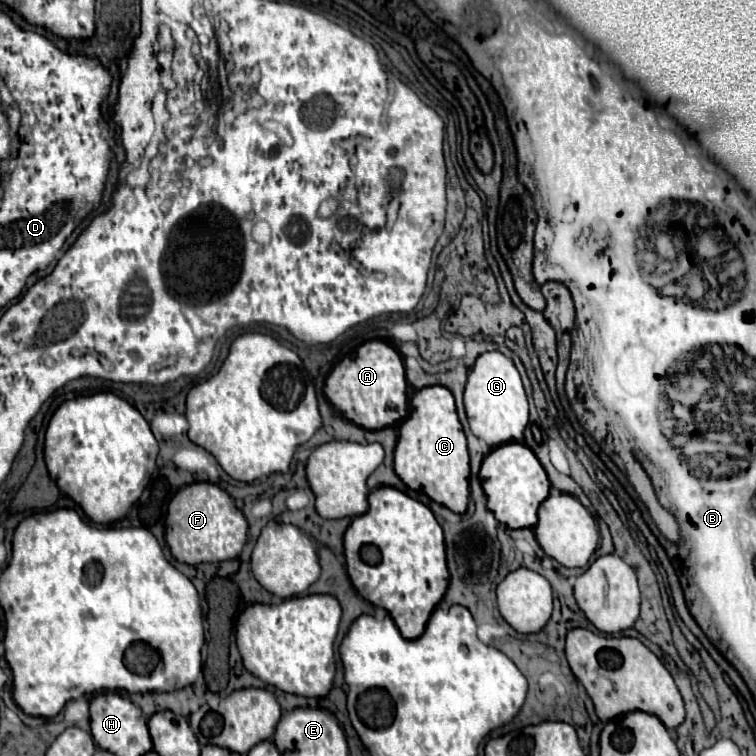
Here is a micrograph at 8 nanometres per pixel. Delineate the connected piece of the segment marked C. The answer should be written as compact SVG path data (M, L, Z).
M429 386L415 392L411 412L399 430L395 448L395 472L413 490L425 492L433 502L465 514L469 504L469 452L463 426L457 416L455 398L443 386Z

